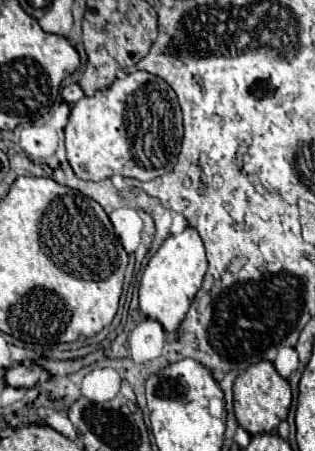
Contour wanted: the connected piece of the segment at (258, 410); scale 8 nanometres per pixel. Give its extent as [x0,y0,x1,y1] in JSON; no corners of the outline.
[234,360,292,434]

